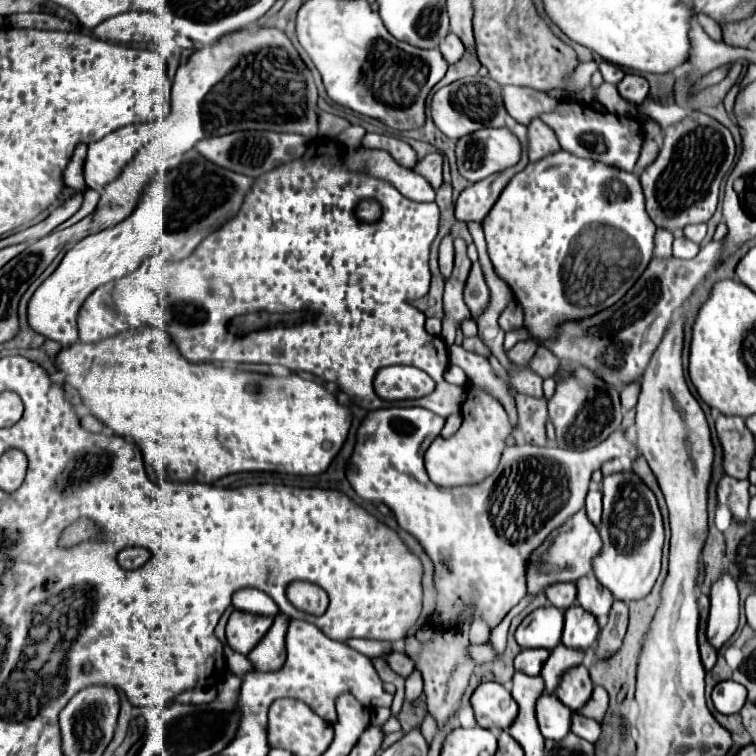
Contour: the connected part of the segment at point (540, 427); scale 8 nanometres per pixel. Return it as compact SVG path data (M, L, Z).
M515 393L515 405L517 405L517 415L519 423L517 427L521 429L523 437L527 443L533 445L545 445L545 421L547 417L547 399L535 399L529 395Z

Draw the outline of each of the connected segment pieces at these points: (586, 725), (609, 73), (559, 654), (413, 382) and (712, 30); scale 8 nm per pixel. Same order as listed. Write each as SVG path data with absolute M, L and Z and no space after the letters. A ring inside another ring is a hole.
M573 713L573 717L571 717L571 731L573 731L577 737L589 741L589 743L595 743L595 741L599 739L601 725L599 725L597 721L591 721L591 719L579 715L579 713Z
M601 61L599 71L607 83L619 83L625 77L625 71L619 65L613 65L609 61Z
M557 645L555 649L551 649L551 655L547 659L547 663L543 665L543 673L541 677L545 679L545 693L547 695L553 695L557 683L559 683L559 677L575 667L575 665L581 665L583 663L583 657L585 657L585 651L579 651L579 649L571 649L571 647L565 647L565 645Z
M385 367L375 377L375 393L387 401L425 397L435 386L427 373L415 367Z
M699 13L697 15L697 19L699 19L699 23L701 23L701 27L707 31L707 35L711 37L711 39L715 39L715 41L721 41L721 29L719 29L719 25L709 17L709 15L705 15L705 13Z

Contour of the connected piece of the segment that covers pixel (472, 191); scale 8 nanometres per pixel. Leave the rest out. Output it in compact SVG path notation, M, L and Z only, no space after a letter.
M511 123L509 129L521 139L523 145L523 157L517 165L497 173L497 175L489 175L487 179L469 185L461 195L459 201L455 205L455 217L459 221L483 221L485 215L491 211L491 207L495 205L495 201L499 199L501 191L505 189L505 185L513 179L513 175L517 175L519 171L525 169L527 161L527 127L519 125L519 123Z

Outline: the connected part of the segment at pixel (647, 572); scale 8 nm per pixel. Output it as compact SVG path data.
M633 471L613 473L603 479L603 519L599 535L603 547L593 557L595 577L617 601L631 603L647 597L661 571L663 521L655 495Z

